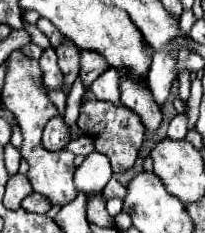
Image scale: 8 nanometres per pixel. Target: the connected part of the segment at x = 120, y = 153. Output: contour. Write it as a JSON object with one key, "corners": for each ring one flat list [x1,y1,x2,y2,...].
{"corners":[[86,101,80,107,80,117,78,117,78,127,82,129,84,135,94,139,94,151,106,155,110,159,110,165,114,173,124,173,132,169,136,163,138,151,144,141,144,127,140,121,130,121,132,113,126,111,126,107,114,107,112,103,106,101]]}

